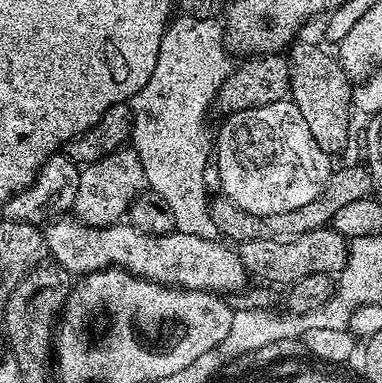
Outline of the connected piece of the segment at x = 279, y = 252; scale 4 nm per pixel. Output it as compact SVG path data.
M327 226L314 229L310 233L302 233L302 237L294 237L293 239L246 241L239 244L238 250L242 265L248 270L249 276L253 280L263 281L268 285L277 285L276 283L291 285L299 281L300 278L309 276L310 273L331 272L332 267L336 267L335 269L343 268L344 264L348 262L350 243L347 238L332 230L331 226Z

